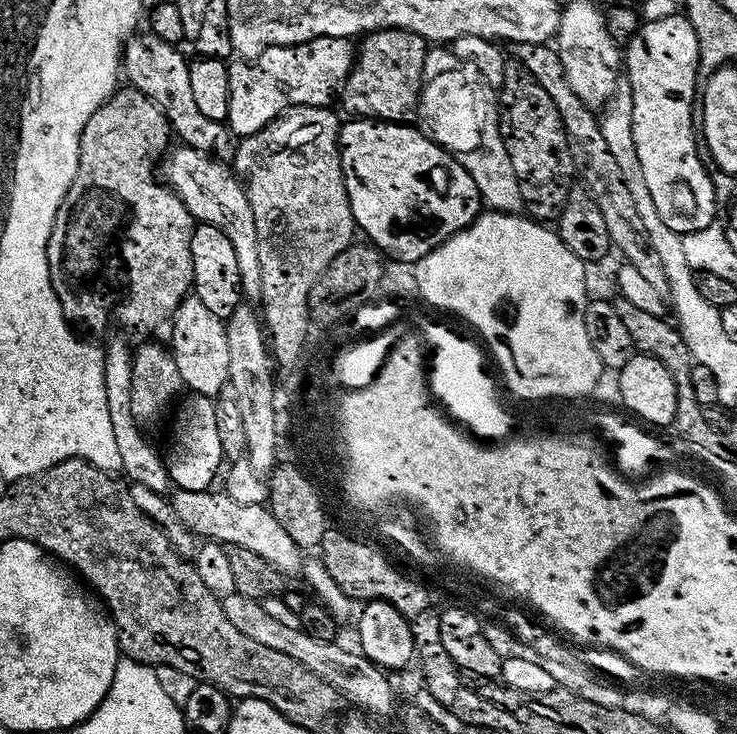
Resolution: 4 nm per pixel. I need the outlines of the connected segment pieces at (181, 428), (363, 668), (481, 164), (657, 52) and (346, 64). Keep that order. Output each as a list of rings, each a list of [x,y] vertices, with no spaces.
[[[188,394],[184,401],[179,401],[181,412],[172,428],[172,445],[168,448],[166,465],[171,483],[177,489],[186,492],[206,492],[213,487],[212,479],[216,476],[220,464],[224,460],[222,445],[218,438],[218,425],[215,421],[216,406],[213,397]]]
[[[236,591],[234,595],[223,597],[221,604],[226,618],[234,626],[238,626],[238,630],[242,630],[246,638],[254,638],[254,642],[262,642],[262,646],[270,646],[270,650],[290,654],[290,658],[302,662],[306,670],[318,674],[318,678],[338,689],[345,701],[350,700],[357,704],[357,709],[365,713],[373,712],[376,716],[384,716],[391,710],[392,684],[384,677],[387,676],[385,669],[375,664],[373,660],[366,659],[363,652],[359,650],[351,652],[350,649],[343,648],[340,642],[318,642],[318,638],[310,638],[310,634],[306,634],[301,628],[285,627],[271,615],[266,614],[261,601],[246,598],[241,592]]]
[[[436,46],[424,63],[424,87],[420,90],[418,120],[436,143],[455,156],[466,174],[474,178],[481,201],[491,211],[520,214],[524,212],[522,190],[518,190],[518,174],[506,154],[500,133],[498,92],[489,86],[469,60],[458,58],[451,50]]]
[[[677,14],[675,16],[671,16],[670,18],[658,18],[657,20],[644,20],[641,23],[640,29],[634,34],[634,38],[630,41],[629,44],[626,45],[626,51],[623,53],[622,56],[622,64],[623,67],[626,69],[628,68],[628,76],[626,76],[626,83],[630,86],[630,90],[632,91],[632,125],[634,126],[634,150],[638,150],[638,162],[642,162],[642,174],[646,178],[646,186],[650,189],[650,198],[654,198],[654,206],[658,209],[658,215],[662,217],[662,222],[666,222],[666,226],[670,226],[670,230],[674,230],[675,232],[679,232],[681,234],[687,234],[690,232],[697,232],[698,230],[702,230],[703,228],[710,228],[713,227],[714,221],[712,220],[715,218],[717,219],[718,216],[718,205],[716,203],[716,185],[714,183],[713,177],[708,177],[709,169],[706,167],[704,169],[704,164],[700,161],[700,152],[696,149],[696,140],[698,144],[698,128],[697,125],[692,125],[692,116],[694,120],[694,105],[697,103],[698,100],[698,81],[696,79],[696,71],[700,69],[700,40],[696,37],[696,31],[694,30],[694,26],[690,26],[690,22],[688,21],[688,17],[683,14]]]
[[[316,36],[312,40],[307,40],[301,44],[275,44],[269,48],[263,49],[260,55],[255,57],[251,62],[240,62],[244,64],[228,64],[228,77],[230,78],[230,106],[228,107],[227,126],[233,137],[243,138],[254,134],[258,130],[262,130],[267,124],[272,123],[276,117],[281,116],[288,108],[297,108],[298,106],[318,106],[319,108],[327,108],[333,101],[337,99],[338,89],[343,85],[348,72],[354,63],[354,44],[347,36]]]

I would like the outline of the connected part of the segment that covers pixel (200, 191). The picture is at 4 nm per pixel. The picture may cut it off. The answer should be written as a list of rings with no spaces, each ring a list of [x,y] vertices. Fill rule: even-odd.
[[[183,146],[167,153],[164,164],[164,176],[169,188],[190,210],[193,221],[201,224],[213,224],[230,238],[237,255],[240,289],[245,299],[261,299],[261,263],[258,259],[258,238],[255,229],[254,212],[250,207],[248,195],[244,192],[243,183],[235,171],[225,161]]]

